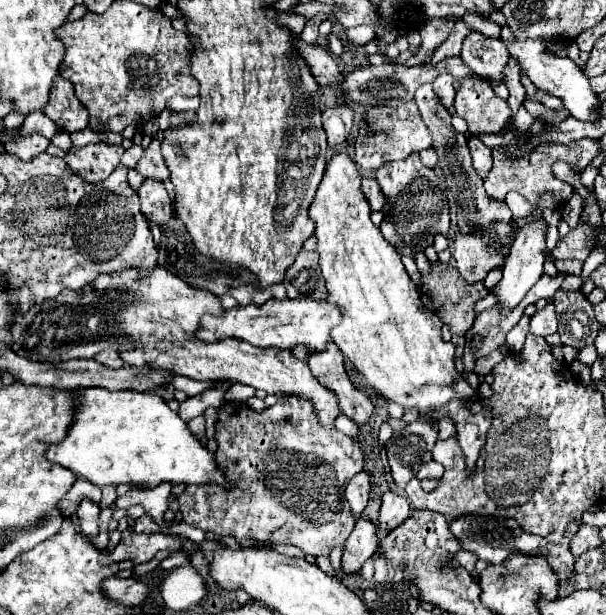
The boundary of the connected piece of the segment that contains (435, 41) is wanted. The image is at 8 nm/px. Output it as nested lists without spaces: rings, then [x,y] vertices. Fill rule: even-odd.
[[[442,18],[442,20],[428,20],[428,22],[424,24],[424,28],[420,30],[422,44],[420,44],[418,53],[410,57],[404,65],[422,65],[426,57],[426,52],[432,52],[440,42],[444,42],[446,36],[450,34],[452,26],[454,26],[454,18],[446,18],[446,22],[444,22],[444,18]]]

